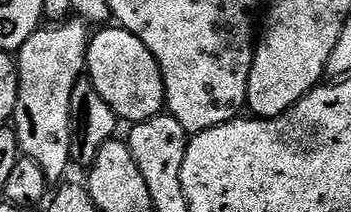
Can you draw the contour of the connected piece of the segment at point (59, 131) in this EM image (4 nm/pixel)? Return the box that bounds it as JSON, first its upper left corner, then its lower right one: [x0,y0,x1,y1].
[23,17,90,185]

